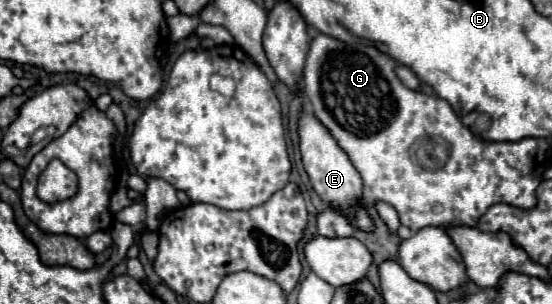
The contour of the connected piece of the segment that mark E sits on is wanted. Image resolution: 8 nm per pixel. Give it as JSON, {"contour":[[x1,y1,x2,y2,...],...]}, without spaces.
{"contour":[[306,109,298,117,298,137,300,137,302,163,304,163,304,169,310,177,314,191,322,197,324,203,334,205,336,209,346,209,348,201,356,201,362,195,362,177,354,169,346,151,342,151,338,141,320,123,320,119,312,111,306,111]]}

